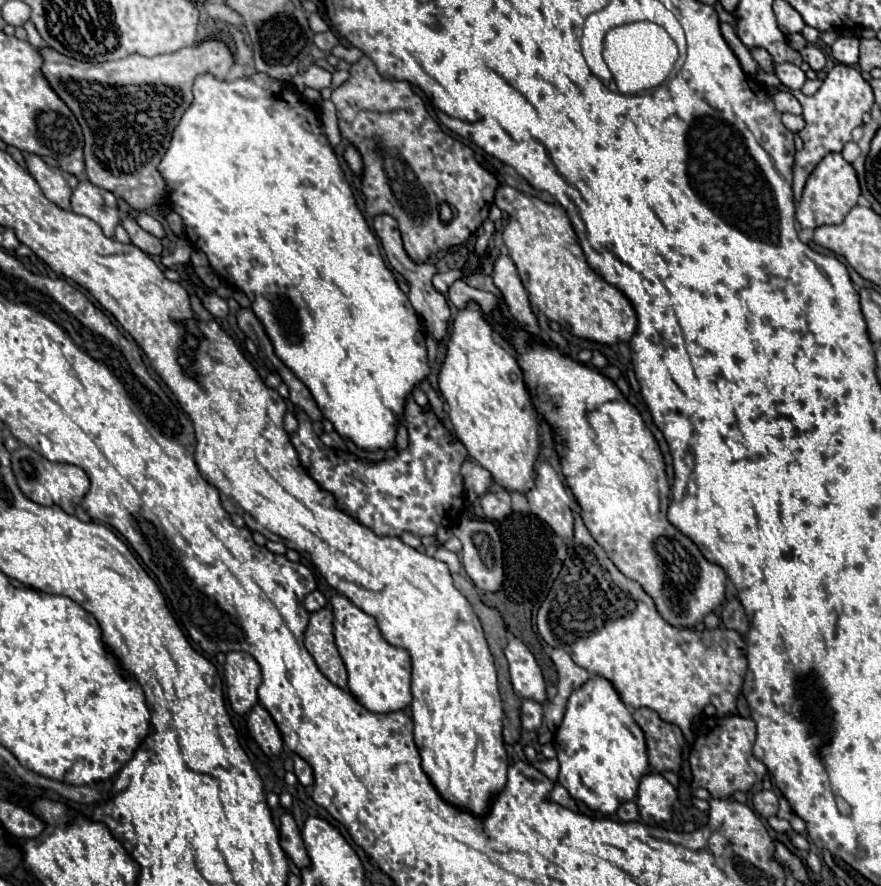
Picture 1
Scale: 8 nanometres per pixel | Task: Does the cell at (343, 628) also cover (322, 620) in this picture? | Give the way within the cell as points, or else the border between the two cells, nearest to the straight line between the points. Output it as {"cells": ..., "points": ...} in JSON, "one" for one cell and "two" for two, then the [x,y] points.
{"cells":"two","points":[[329,604],[333,608],[334,613],[335,643],[348,673],[349,691]]}

